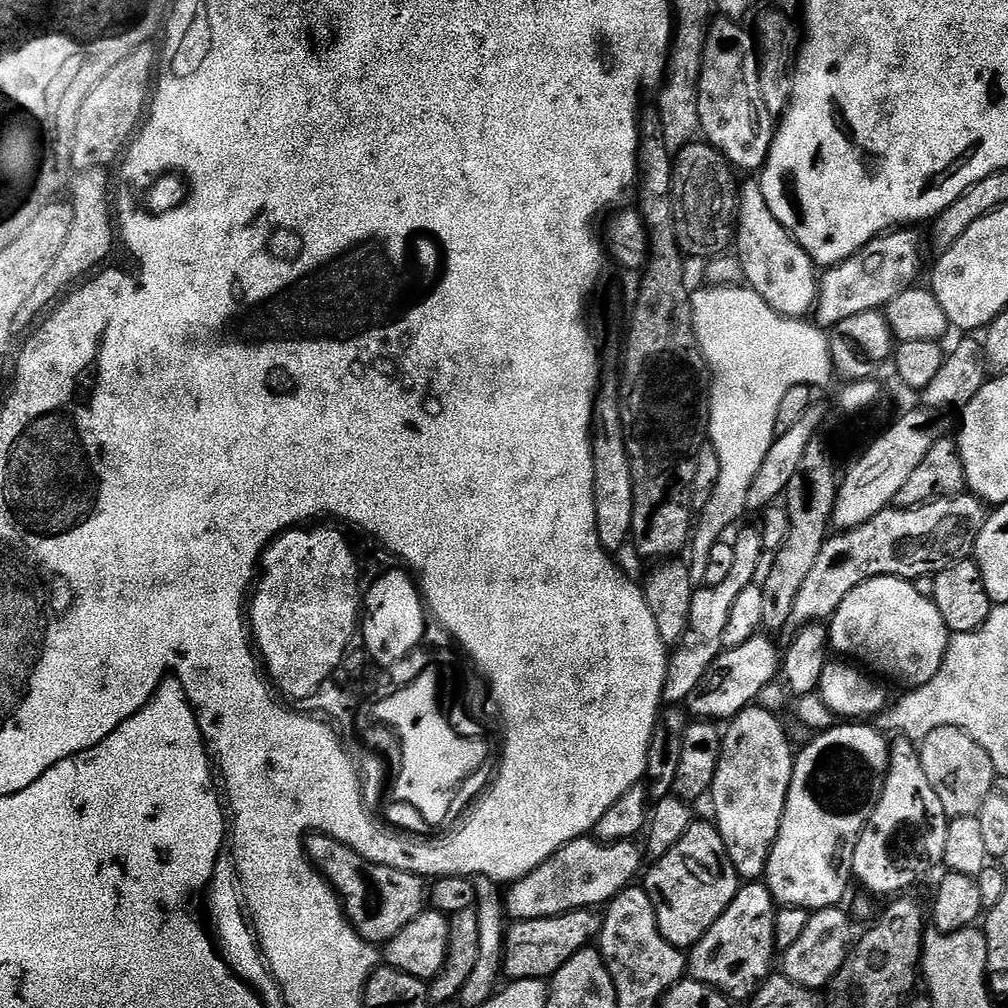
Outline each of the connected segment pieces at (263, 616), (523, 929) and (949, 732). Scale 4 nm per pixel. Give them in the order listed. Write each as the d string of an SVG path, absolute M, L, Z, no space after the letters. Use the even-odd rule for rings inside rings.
M301 526L296 536L284 532L284 540L268 552L268 564L264 564L264 588L254 593L254 639L270 650L272 661L268 676L271 683L281 684L293 694L307 688L316 694L331 678L332 671L345 663L352 636L362 619L358 614L362 577L350 563L355 556L356 553L344 548L340 536L332 536L332 532L316 532L311 526Z
M580 908L577 912L567 912L561 916L515 921L506 932L503 975L509 981L547 981L555 976L562 966L566 966L566 962L570 962L570 958L574 958L574 954L589 947L599 937L602 920L596 914L595 911Z
M942 726L938 730L930 730L926 738L919 741L922 770L926 770L926 778L930 786L934 786L934 794L938 794L938 802L942 802L942 810L950 818L958 816L979 816L982 802L997 787L998 777L994 762L990 762L990 754L970 738L970 734L961 728Z

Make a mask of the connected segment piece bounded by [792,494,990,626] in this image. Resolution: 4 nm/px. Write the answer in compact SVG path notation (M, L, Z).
M971 494L950 496L931 500L929 504L920 504L916 508L897 508L889 506L883 508L870 522L857 528L841 531L839 534L829 535L822 546L822 554L818 554L818 562L814 562L814 570L806 582L802 582L802 590L798 590L798 598L794 598L792 624L807 626L817 622L831 621L833 614L846 602L846 594L862 582L873 580L879 576L896 576L899 580L919 581L921 578L935 578L942 570L954 566L960 560L967 560L973 555L976 539L984 523L988 521L989 509L984 501Z

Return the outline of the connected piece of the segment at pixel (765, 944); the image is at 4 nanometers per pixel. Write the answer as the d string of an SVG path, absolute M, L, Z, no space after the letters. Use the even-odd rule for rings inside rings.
M748 882L730 902L730 906L706 930L697 944L693 944L686 956L686 968L691 979L717 988L730 1000L747 1001L755 996L760 985L773 975L772 959L777 959L776 914L778 905L772 891L764 882Z

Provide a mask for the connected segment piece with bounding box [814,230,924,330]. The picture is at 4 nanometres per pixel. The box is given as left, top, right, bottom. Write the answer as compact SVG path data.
M893 230L876 237L875 240L864 247L862 252L855 252L850 258L846 258L841 264L835 264L833 268L825 268L822 279L819 281L820 295L816 298L814 309L815 323L825 330L835 328L838 322L846 322L846 318L854 318L854 314L866 314L877 310L887 309L890 301L898 298L902 290L913 287L920 276L920 267L924 264L924 256L920 253L920 236L916 230Z

